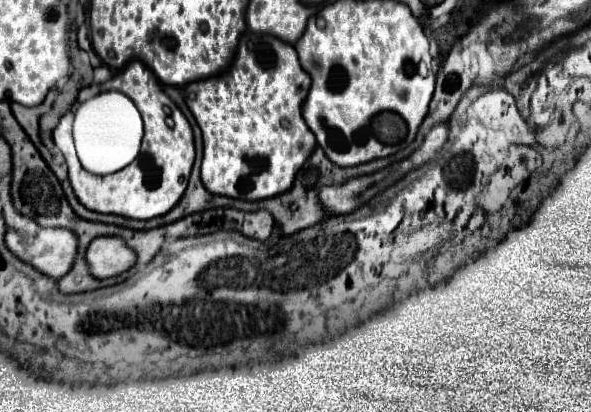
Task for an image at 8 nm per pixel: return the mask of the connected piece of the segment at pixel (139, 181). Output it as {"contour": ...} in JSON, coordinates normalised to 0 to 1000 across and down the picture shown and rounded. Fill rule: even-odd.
{"contour":[[[223,148],[176,206],[142,211],[132,226],[129,250],[118,260],[118,269],[102,289],[98,308],[88,318],[88,342],[112,386],[115,434],[132,488],[152,512],[196,517],[220,532],[257,532],[257,527],[271,527],[284,517],[311,473],[321,410],[328,396],[328,328],[325,328],[321,299],[315,294],[308,269],[298,260],[298,250],[274,221],[261,177],[254,177],[254,167],[247,167],[247,158],[240,158],[237,148]],[[183,216],[203,221],[227,245],[227,255],[234,260],[244,289],[244,337],[240,337],[237,376],[213,410],[179,430],[166,430],[142,415],[142,405],[135,400],[129,381],[129,362],[122,342],[122,289],[135,250]]]}

